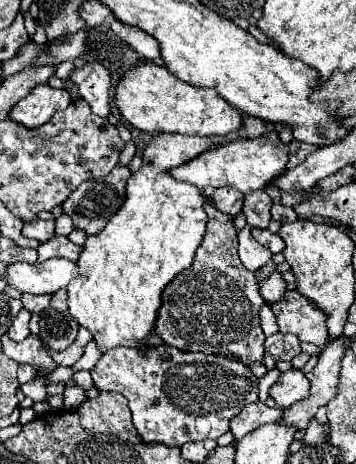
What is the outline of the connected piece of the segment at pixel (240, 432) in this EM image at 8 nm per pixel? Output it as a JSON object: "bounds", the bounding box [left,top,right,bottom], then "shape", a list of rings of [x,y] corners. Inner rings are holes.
{"bounds":[231,400,283,440],"shape":[[[257,400],[253,404],[247,404],[235,418],[231,418],[231,432],[235,440],[241,440],[261,424],[279,422],[283,418],[283,408],[271,408],[265,402]]]}

